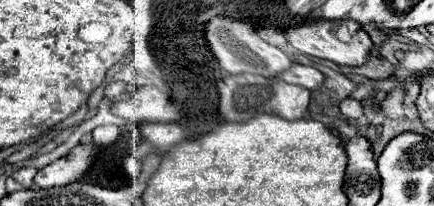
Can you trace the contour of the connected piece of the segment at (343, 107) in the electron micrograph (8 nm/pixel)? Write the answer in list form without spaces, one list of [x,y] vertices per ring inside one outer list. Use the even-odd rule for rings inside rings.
[[[346,98],[346,100],[342,100],[342,104],[340,104],[340,112],[342,112],[342,116],[344,116],[344,118],[356,120],[356,118],[360,118],[360,116],[362,116],[362,106],[360,106],[360,102],[358,102],[358,100]]]

